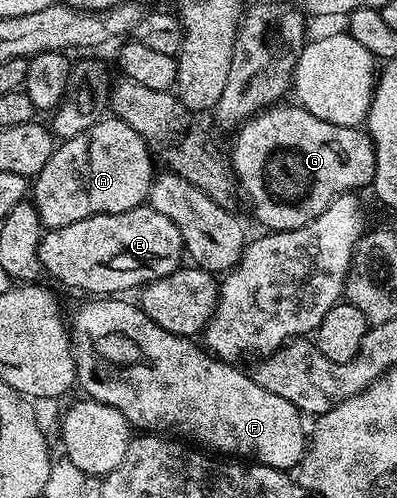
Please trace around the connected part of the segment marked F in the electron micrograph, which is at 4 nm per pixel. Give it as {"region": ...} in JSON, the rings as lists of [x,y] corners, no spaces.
{"region":[[[85,298],[82,300],[85,301],[74,310],[73,317],[71,315],[68,317],[67,327],[69,330],[69,344],[73,347],[73,361],[77,367],[76,383],[79,388],[81,384],[82,390],[85,391],[82,393],[88,399],[98,400],[101,404],[106,404],[115,410],[119,410],[119,414],[123,414],[125,421],[134,429],[144,430],[149,434],[172,434],[177,438],[190,436],[194,440],[190,441],[202,449],[212,450],[214,453],[224,454],[229,458],[244,458],[254,464],[262,464],[272,468],[293,470],[300,465],[307,447],[307,424],[305,428],[304,422],[301,421],[304,420],[302,412],[295,406],[291,406],[291,402],[287,402],[287,398],[279,398],[279,394],[271,394],[271,390],[263,390],[263,386],[255,383],[248,371],[240,372],[237,369],[240,367],[234,366],[230,361],[221,360],[214,356],[212,352],[202,347],[196,339],[171,334],[171,330],[163,330],[163,326],[151,322],[151,318],[136,303],[128,304],[125,298]]]}

